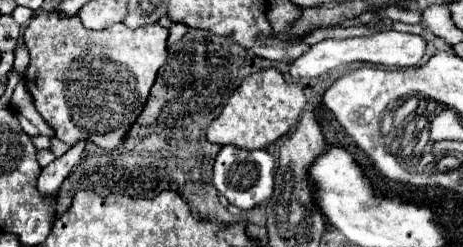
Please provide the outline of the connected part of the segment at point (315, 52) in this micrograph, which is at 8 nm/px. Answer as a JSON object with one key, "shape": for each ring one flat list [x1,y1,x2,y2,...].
{"shape":[[383,30,375,32,371,36,359,36,359,38,345,38,345,40,323,40,319,44,313,44,303,56,299,56,291,64,293,76,305,76,315,78,321,76,333,68,345,66,349,62,371,62,371,64,383,64,383,66,417,66,419,60,425,54,425,40,415,34,395,32,395,30]]}

